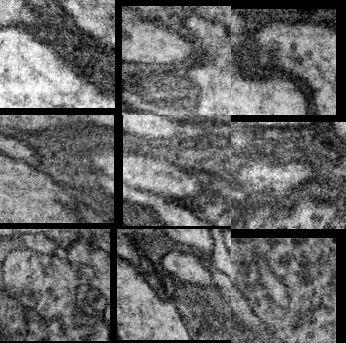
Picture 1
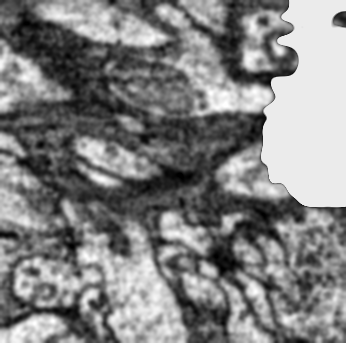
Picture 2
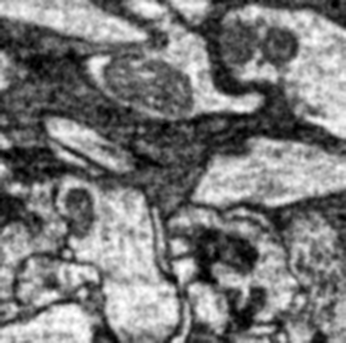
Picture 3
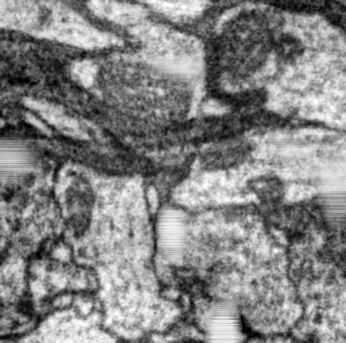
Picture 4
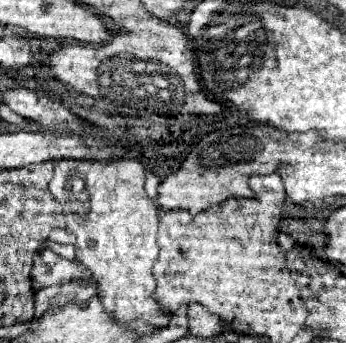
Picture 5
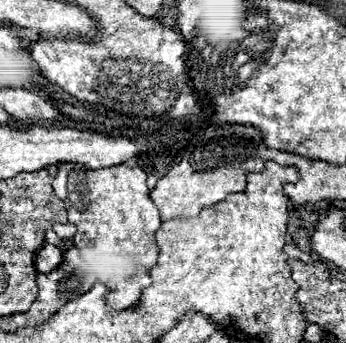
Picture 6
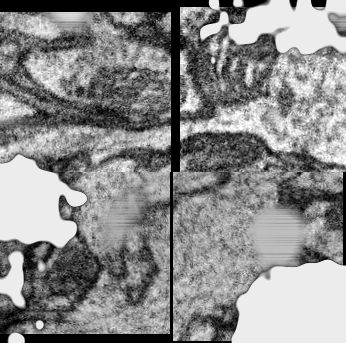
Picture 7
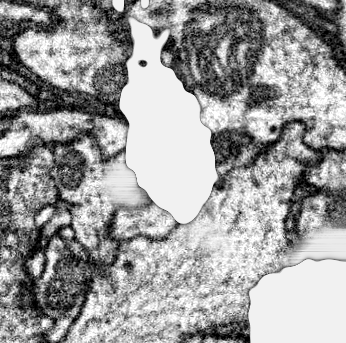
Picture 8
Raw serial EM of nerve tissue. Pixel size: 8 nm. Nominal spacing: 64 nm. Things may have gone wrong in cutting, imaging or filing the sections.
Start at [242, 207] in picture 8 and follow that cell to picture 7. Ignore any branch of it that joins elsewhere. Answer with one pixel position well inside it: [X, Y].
[221, 260]

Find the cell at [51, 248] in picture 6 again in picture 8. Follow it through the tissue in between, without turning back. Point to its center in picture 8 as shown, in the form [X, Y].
[34, 265]

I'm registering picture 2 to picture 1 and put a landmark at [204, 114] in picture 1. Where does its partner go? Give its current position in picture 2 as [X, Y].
[195, 110]

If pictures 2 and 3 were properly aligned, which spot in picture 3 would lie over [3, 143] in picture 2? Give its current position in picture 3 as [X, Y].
[3, 143]

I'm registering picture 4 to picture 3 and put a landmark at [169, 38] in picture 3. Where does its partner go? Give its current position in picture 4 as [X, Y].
[170, 43]

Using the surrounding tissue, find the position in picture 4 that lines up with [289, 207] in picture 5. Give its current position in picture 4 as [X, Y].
[293, 206]

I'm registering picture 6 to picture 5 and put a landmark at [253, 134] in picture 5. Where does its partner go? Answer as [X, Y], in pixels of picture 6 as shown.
[248, 134]

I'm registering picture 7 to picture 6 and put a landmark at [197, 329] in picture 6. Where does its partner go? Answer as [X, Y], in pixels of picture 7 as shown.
[207, 319]

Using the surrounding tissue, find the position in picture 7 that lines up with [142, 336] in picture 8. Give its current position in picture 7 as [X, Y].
[156, 328]

